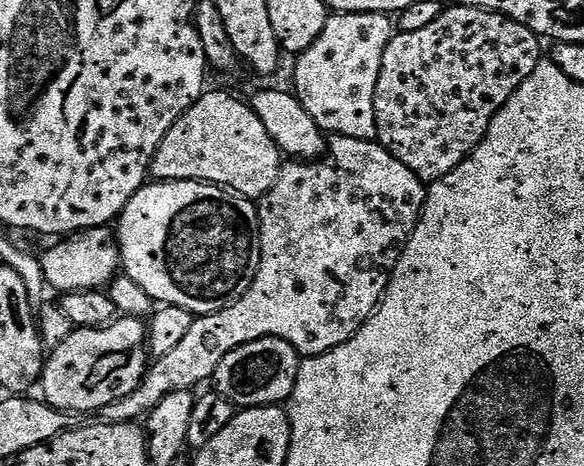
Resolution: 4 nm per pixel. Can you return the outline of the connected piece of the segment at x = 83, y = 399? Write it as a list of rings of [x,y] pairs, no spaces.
[[[119,317],[109,326],[97,326],[95,329],[79,327],[68,338],[64,339],[58,348],[49,355],[42,371],[40,389],[41,397],[47,406],[55,406],[57,410],[75,412],[74,410],[94,410],[100,412],[108,404],[128,396],[141,386],[146,377],[152,355],[147,349],[148,326],[141,318]]]

